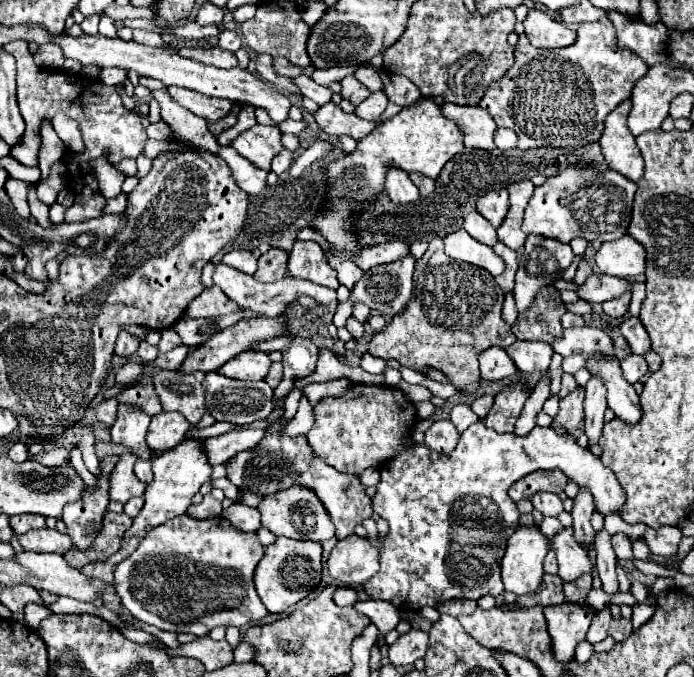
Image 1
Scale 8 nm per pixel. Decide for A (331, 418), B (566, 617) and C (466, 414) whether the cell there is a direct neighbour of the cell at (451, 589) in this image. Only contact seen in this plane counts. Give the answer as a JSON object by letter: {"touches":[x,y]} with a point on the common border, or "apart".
{"A":{"touches":[395,456]},"B":"apart","C":{"touches":[469,425]}}

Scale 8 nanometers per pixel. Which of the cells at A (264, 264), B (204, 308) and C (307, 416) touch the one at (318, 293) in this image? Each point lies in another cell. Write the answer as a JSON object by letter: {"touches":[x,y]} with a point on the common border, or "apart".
{"A":{"touches":[268,282]},"B":{"touches":[234,300]},"C":"apart"}

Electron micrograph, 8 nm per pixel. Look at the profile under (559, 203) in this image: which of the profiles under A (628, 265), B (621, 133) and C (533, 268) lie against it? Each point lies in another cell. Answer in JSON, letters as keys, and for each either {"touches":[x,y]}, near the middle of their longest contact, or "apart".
{"A":{"touches":[615,239]},"B":{"touches":[622,174]},"C":{"touches":[549,238]}}

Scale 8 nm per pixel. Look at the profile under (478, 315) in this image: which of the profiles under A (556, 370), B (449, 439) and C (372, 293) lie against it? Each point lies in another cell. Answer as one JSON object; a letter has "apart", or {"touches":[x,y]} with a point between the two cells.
{"A":"apart","B":"apart","C":{"touches":[411,293]}}

